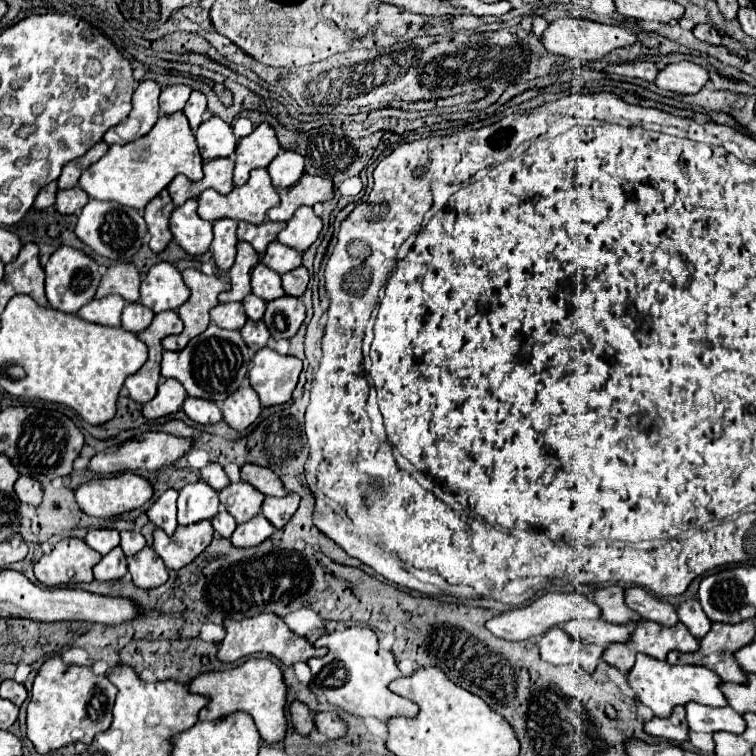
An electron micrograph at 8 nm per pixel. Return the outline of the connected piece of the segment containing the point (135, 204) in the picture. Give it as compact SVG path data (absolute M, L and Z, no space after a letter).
M183 112L161 116L151 132L135 142L111 146L99 162L91 164L81 174L79 186L89 194L89 198L119 202L123 206L143 210L177 174L185 174L193 182L203 178L199 148Z

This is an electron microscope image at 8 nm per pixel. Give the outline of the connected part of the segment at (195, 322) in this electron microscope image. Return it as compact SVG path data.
M187 268L183 272L183 282L191 290L189 300L177 308L179 318L185 324L185 330L179 336L169 336L163 340L165 350L181 350L189 344L193 336L199 336L209 326L209 310L217 306L219 292L229 290L229 284L219 280L217 276L205 276L195 268Z

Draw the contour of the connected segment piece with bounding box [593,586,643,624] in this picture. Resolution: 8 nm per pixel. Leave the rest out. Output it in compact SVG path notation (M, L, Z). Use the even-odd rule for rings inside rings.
M607 586L595 592L593 598L601 608L601 618L613 624L631 624L643 620L641 616L637 616L637 612L629 610L629 606L625 604L625 590L621 590L621 586Z

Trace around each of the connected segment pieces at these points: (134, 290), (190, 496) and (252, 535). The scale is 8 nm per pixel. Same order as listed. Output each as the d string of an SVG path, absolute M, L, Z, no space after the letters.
M115 264L101 278L95 298L103 298L107 294L119 294L125 302L137 302L139 286L141 276L133 264Z
M205 482L187 484L179 490L177 520L181 526L195 524L199 520L211 520L219 512L219 494Z
M257 514L253 520L239 524L231 536L231 542L235 546L257 546L263 540L267 540L271 534L275 532L275 528L269 524L269 520L265 520L261 514Z

